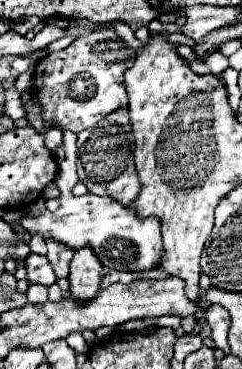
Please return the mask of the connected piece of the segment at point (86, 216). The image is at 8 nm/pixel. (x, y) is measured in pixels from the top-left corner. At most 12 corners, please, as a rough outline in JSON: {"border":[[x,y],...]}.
{"border":[[76,134],[54,180],[60,208],[22,226],[106,268],[162,262],[162,224],[104,196],[74,196]]}

